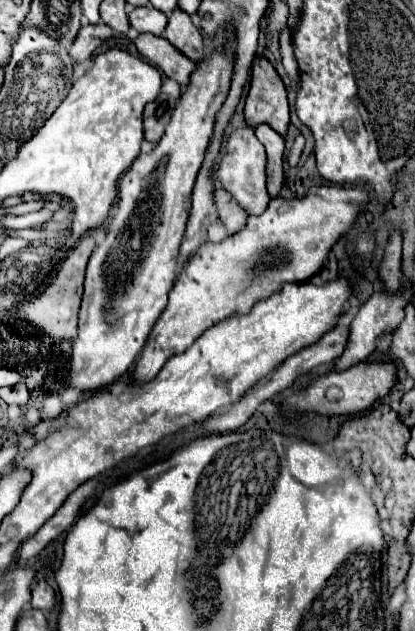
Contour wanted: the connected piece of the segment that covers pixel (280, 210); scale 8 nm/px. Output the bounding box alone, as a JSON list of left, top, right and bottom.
[133,186,367,384]

